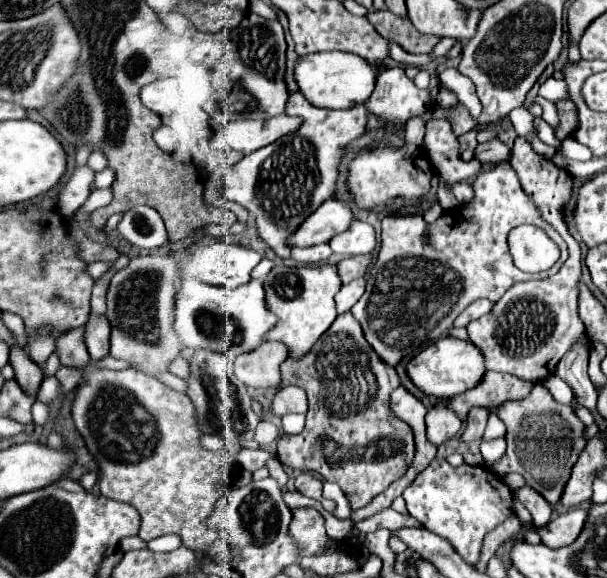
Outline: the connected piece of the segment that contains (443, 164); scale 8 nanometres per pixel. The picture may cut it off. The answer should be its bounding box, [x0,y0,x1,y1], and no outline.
[423,119,482,184]

